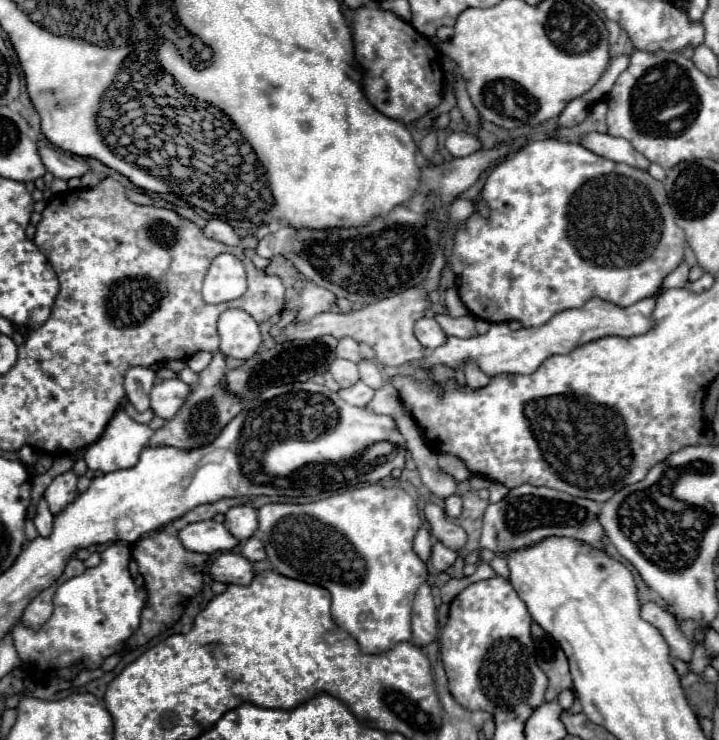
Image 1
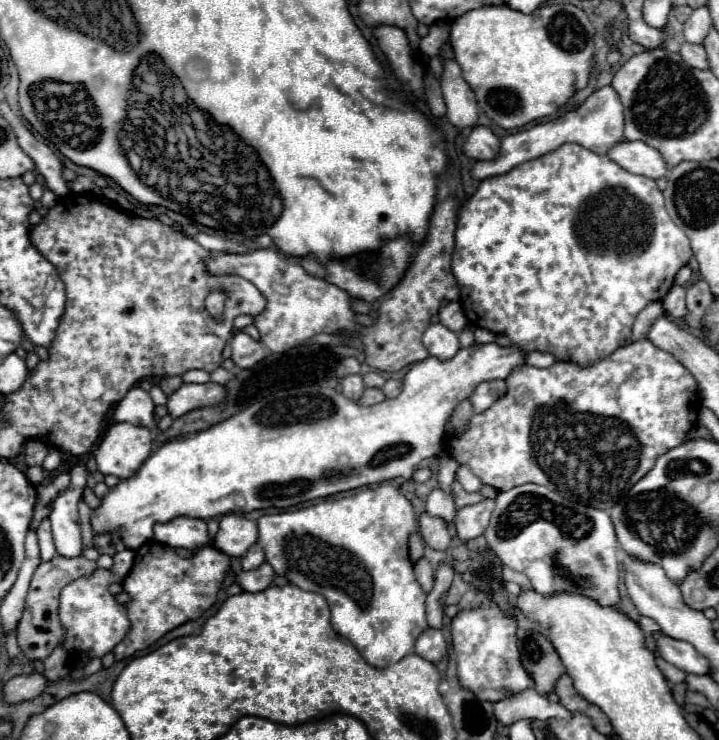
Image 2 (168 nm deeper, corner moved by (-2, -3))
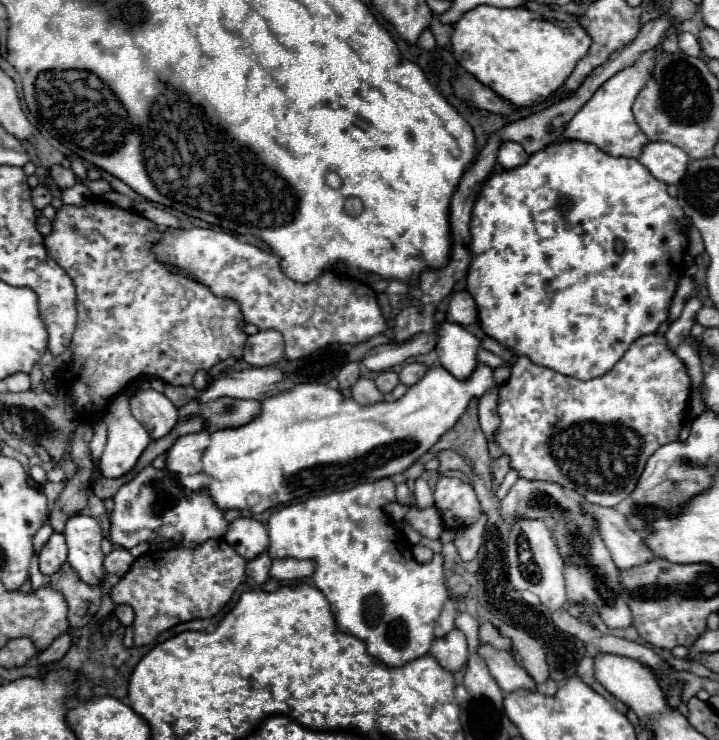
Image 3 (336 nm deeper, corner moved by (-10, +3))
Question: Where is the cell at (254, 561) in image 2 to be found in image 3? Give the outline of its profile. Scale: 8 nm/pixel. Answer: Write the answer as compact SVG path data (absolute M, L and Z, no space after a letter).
M263 554L255 560L251 560L247 564L247 582L249 582L249 586L259 590L263 586L263 582L267 580L267 576L269 576L269 568L271 568L269 554Z

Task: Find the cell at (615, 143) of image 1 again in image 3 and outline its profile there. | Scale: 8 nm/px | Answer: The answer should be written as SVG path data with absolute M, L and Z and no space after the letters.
M649 142L643 148L639 162L645 168L649 168L649 172L657 180L663 180L665 184L679 184L687 172L691 158L681 148L677 148L675 144Z

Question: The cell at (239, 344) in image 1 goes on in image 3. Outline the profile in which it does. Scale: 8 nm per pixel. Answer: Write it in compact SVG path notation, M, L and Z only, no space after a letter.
M259 330L247 338L243 360L251 366L273 366L283 358L283 334L277 330Z

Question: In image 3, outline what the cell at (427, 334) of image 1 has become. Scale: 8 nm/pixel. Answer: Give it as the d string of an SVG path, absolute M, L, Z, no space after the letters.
M443 322L439 326L439 340L435 352L439 364L447 368L455 378L465 380L477 368L477 350L481 342L455 322Z

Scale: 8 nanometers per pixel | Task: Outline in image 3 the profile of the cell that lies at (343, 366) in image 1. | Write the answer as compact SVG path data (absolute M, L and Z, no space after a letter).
M359 378L355 382L355 386L351 388L351 394L359 406L369 406L369 404L383 400L383 394L375 388L375 382L367 380L367 378Z

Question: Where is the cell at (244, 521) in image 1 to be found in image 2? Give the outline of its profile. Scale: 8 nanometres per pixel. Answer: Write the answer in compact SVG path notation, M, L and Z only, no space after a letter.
M225 514L219 522L219 532L213 544L223 554L241 558L255 542L257 542L257 526L253 520L247 520L245 516L239 514Z

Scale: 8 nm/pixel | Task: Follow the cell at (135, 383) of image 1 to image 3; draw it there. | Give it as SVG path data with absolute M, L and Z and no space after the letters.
M151 388L133 394L131 412L145 426L153 440L169 434L179 420L179 410L171 404L171 400Z

